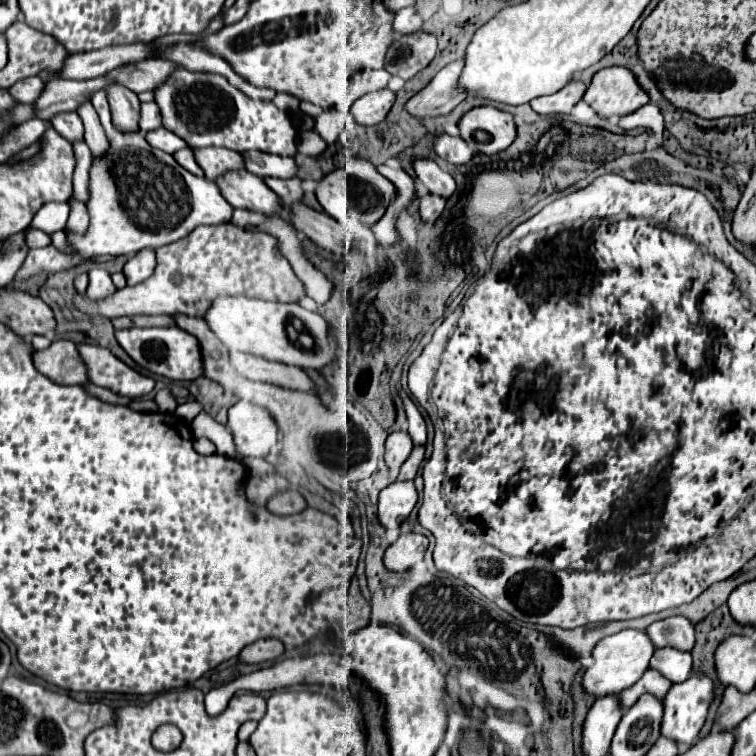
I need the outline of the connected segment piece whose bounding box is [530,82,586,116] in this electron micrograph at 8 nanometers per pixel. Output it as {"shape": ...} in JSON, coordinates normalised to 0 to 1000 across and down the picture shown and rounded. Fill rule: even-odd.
{"shape":[[[751,108],[741,122],[728,127],[712,127],[701,135],[704,146],[722,153],[722,151],[754,151],[762,135],[772,127],[775,114],[772,108]]]}

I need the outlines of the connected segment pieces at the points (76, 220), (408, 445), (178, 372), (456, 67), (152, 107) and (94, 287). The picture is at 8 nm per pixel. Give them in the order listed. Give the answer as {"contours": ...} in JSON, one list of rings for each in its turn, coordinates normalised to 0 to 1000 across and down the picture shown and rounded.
{"contours":[[[[98,259],[90,265],[90,270],[93,270],[93,288],[90,288],[87,302],[95,302],[98,307],[111,307],[111,302],[116,299],[114,272],[106,265],[101,265]]],[[[519,571],[511,579],[511,598],[508,598],[508,611],[516,622],[516,635],[524,635],[529,616],[534,614],[534,608],[540,606],[545,595],[545,579],[540,577],[540,571]]],[[[235,431],[228,434],[167,434],[153,437],[156,455],[167,463],[167,468],[185,484],[196,487],[204,495],[220,497],[225,503],[259,503],[267,497],[265,481],[265,458],[259,455],[257,444],[246,442]]],[[[611,79],[587,87],[563,116],[548,124],[537,135],[537,148],[548,156],[574,156],[587,153],[601,146],[614,130],[614,119],[606,116],[606,101],[611,95]]],[[[193,135],[185,138],[185,159],[183,159],[185,175],[193,177],[198,172],[206,172],[214,167],[214,156],[212,156],[212,146],[206,143],[206,135]]],[[[127,352],[127,354],[122,354],[122,357],[116,360],[116,365],[119,365],[119,376],[116,376],[116,384],[114,384],[116,392],[122,392],[124,397],[132,397],[132,394],[148,389],[151,378],[148,378],[146,360],[143,360],[143,357],[138,357],[135,352]]]]}

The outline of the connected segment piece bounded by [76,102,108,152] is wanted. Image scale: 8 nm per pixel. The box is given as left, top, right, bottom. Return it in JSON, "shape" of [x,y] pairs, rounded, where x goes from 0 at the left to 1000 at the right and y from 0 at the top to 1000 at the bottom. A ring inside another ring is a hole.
{"shape":[[[108,135],[101,148],[111,164],[111,185],[114,185],[116,196],[122,201],[138,201],[138,196],[143,196],[143,185],[138,185],[138,172],[132,169],[132,159],[130,159],[122,138]]]}

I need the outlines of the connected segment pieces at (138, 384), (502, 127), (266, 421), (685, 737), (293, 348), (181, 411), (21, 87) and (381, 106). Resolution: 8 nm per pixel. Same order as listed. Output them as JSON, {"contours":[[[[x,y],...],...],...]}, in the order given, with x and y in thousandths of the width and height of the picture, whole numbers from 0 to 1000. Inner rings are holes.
{"contours":[[[[103,455],[103,463],[116,484],[116,500],[122,508],[143,513],[175,529],[201,519],[204,503],[167,484],[146,463],[135,458],[116,458],[116,455]]],[[[635,140],[616,148],[606,164],[608,180],[627,201],[659,204],[669,198],[683,183],[683,164],[677,151],[653,140]]],[[[312,532],[302,542],[302,563],[312,595],[323,606],[352,606],[357,595],[370,587],[365,558],[349,540],[333,532]]],[[[913,894],[907,902],[899,902],[894,907],[889,907],[878,923],[878,947],[876,947],[876,960],[873,960],[873,971],[892,979],[894,984],[907,984],[915,987],[921,971],[926,968],[931,952],[934,952],[934,939],[942,929],[942,918],[944,918],[944,905],[939,897],[934,894]]],[[[291,392],[278,402],[278,407],[270,415],[270,423],[275,434],[291,447],[291,452],[299,455],[299,460],[304,463],[333,466],[354,476],[370,476],[376,481],[386,481],[394,487],[415,487],[415,489],[437,481],[447,471],[444,455],[434,450],[434,429],[429,426],[429,421],[418,413],[402,410],[394,402],[352,399],[352,397],[339,397],[339,394],[325,394],[325,392]],[[392,429],[397,431],[397,437],[386,437]]],[[[246,532],[233,540],[233,548],[246,558],[254,558],[265,545],[267,545],[267,534],[262,534],[262,532]]],[[[42,101],[37,106],[29,106],[29,108],[21,108],[21,114],[16,114],[11,122],[19,132],[24,135],[32,135],[32,138],[42,138],[42,132],[48,132],[48,127],[56,122],[58,111],[53,103]]],[[[513,116],[481,124],[479,130],[474,130],[466,138],[466,151],[468,151],[474,164],[481,164],[481,167],[500,164],[500,161],[505,161],[511,156],[513,146],[521,138],[521,130],[524,130],[524,124],[519,119],[513,119]],[[508,122],[513,122],[513,127],[508,127]]]]}

